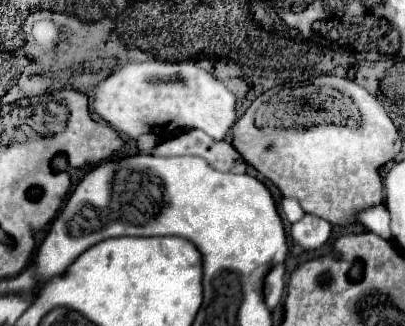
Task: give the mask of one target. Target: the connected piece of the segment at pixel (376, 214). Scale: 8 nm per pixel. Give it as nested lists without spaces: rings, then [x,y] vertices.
[[[377,205],[367,208],[360,212],[356,218],[358,224],[361,224],[368,231],[381,235],[383,239],[389,239],[389,211],[385,205]]]

